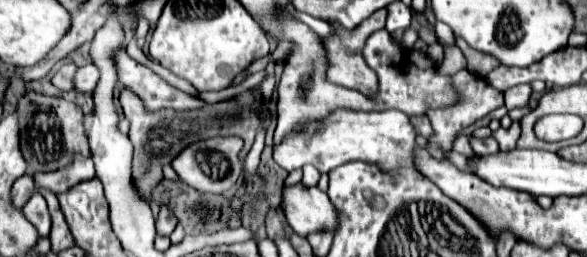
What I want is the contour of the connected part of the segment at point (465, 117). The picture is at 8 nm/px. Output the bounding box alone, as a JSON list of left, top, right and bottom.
[426,70,504,160]

